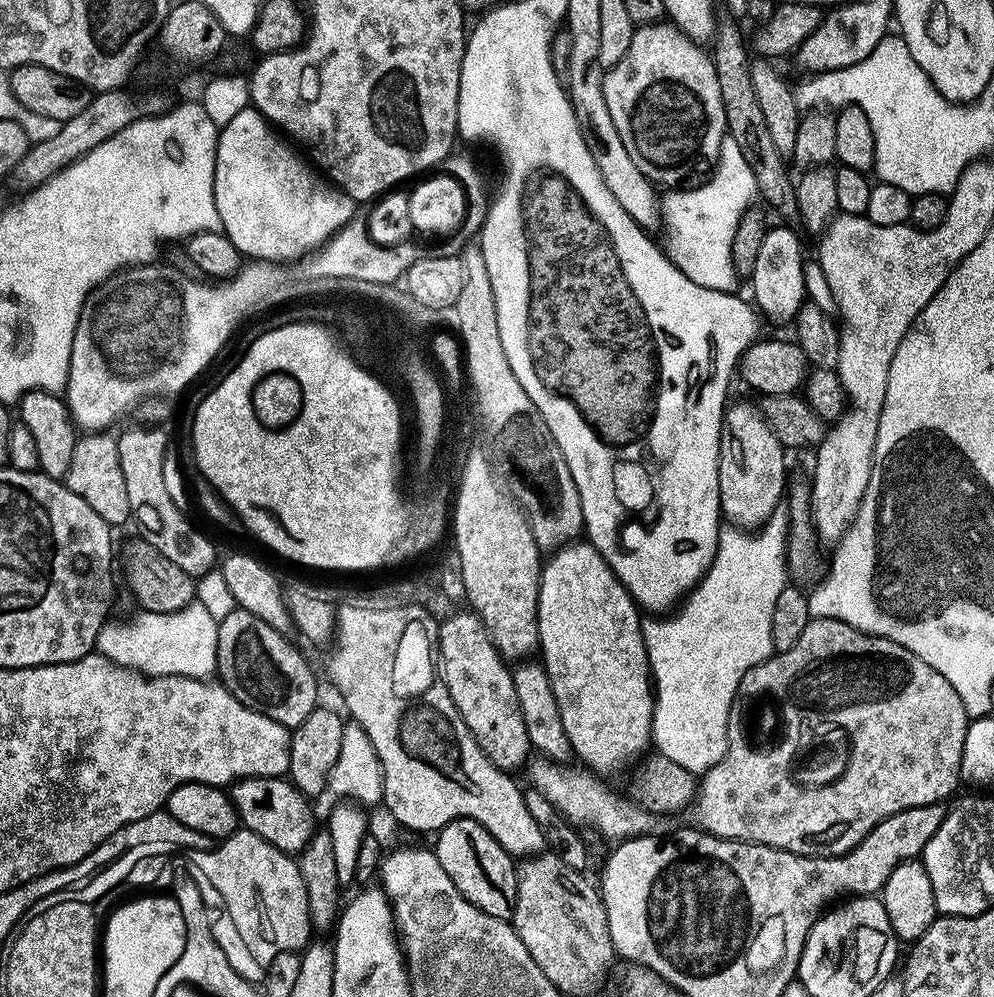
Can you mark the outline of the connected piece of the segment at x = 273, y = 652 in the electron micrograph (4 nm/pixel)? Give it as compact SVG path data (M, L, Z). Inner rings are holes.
M233 607L218 620L216 666L219 679L246 706L274 718L290 730L296 729L317 708L316 676L308 660L291 644L285 633L274 630L258 614Z

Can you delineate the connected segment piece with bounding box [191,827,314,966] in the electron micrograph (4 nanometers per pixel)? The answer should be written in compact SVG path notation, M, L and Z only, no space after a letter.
M245 827L225 836L212 847L216 848L193 851L191 867L200 871L205 882L220 895L232 919L232 928L240 935L253 962L266 966L274 962L278 954L299 953L307 948L314 929L299 863L289 853L270 846L270 842Z

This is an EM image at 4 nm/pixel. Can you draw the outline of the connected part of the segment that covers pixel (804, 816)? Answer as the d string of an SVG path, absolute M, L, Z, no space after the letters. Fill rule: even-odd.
M818 616L808 623L806 630L802 630L798 642L794 642L794 646L790 646L790 650L769 656L768 659L763 660L758 666L751 668L742 678L742 682L736 691L734 702L730 706L730 714L728 715L728 745L726 746L726 754L722 754L720 761L709 772L703 773L699 777L698 791L696 799L691 805L690 813L692 812L693 818L696 819L693 820L695 827L709 832L711 836L720 836L724 840L745 840L747 844L761 844L762 846L770 846L771 848L781 848L799 856L841 856L854 846L858 846L858 842L862 842L862 838L866 838L866 834L870 834L870 830L874 830L874 826L878 822L882 822L902 810L910 810L914 806L926 806L927 804L939 804L947 801L947 796L959 784L962 784L960 767L962 766L962 750L966 742L969 723L970 717L966 706L962 706L962 698L958 698L958 690L954 690L954 686L950 686L950 682L946 682L946 678L942 674L938 674L938 670L934 670L934 666L922 662L922 658L918 658L918 654L906 650L906 646L898 646L898 642L890 642L881 636L871 636L841 620Z

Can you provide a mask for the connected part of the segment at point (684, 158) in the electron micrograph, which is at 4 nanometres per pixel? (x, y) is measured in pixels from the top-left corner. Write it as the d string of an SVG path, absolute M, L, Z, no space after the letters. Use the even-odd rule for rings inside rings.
M657 22L646 24L635 29L633 41L630 42L629 49L618 63L605 71L604 93L606 94L606 106L610 106L610 118L614 118L614 127L618 129L618 135L622 138L622 146L626 146L626 154L634 158L634 166L642 170L642 174L657 186L684 186L689 183L691 176L704 178L711 173L716 159L720 156L722 142L728 135L726 110L723 106L722 90L719 89L718 74L715 72L713 57L709 55L701 45L690 39L685 32L681 32L675 24L671 22Z

